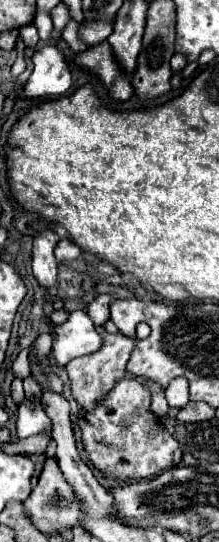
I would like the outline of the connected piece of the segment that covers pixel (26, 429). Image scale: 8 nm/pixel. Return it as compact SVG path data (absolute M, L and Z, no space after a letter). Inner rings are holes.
M23 400L19 406L19 420L17 420L17 436L19 438L29 438L33 434L45 432L51 434L51 426L49 426L49 418L43 412L39 402L31 402L31 400Z

